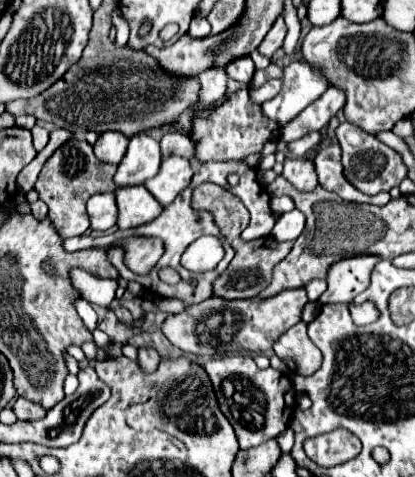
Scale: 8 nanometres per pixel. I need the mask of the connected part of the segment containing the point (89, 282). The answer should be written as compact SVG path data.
M73 270L71 278L73 278L73 286L81 290L81 298L85 298L87 302L103 306L103 308L107 308L113 302L117 280L97 278L87 274L85 270Z

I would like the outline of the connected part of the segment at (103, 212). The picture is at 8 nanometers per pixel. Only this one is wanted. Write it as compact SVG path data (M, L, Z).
M113 192L95 194L87 202L87 214L93 230L109 230L117 224L117 202Z

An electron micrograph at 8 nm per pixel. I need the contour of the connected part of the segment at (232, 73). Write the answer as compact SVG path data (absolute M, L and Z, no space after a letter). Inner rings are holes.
M239 58L227 66L227 76L247 86L253 80L253 74L255 74L255 64L251 58Z

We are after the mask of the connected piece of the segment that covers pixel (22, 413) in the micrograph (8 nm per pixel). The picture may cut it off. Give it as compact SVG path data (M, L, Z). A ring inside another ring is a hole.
M19 398L15 402L13 410L19 420L41 420L47 414L45 408L41 408L39 404L33 404L31 400L25 400L25 398Z

